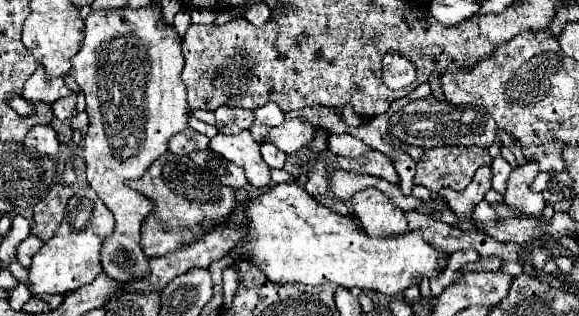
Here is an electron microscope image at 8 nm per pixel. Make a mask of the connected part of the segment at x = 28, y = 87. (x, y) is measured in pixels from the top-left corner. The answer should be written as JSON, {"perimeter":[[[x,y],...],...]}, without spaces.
{"perimeter":[[[37,67],[37,71],[23,85],[23,97],[27,101],[55,103],[57,99],[61,99],[65,95],[77,95],[77,93],[71,91],[71,89],[67,89],[63,77],[53,79],[53,81],[47,81],[43,67]]]}

